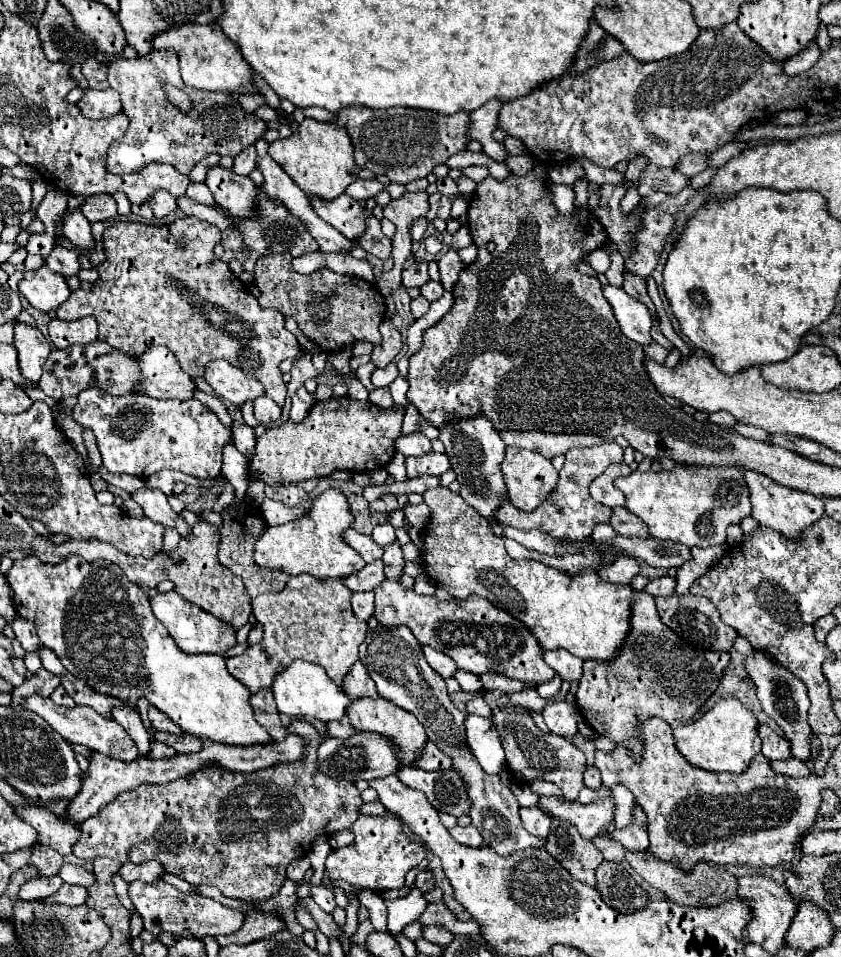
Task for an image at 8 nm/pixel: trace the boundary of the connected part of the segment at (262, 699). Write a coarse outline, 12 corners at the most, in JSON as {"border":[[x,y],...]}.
{"border":[[269,689],[251,695],[251,709],[273,741],[287,737]]}

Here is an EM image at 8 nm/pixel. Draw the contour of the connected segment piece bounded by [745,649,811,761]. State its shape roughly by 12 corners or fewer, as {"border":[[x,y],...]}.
{"border":[[763,649],[745,657],[765,713],[809,759],[809,697]]}

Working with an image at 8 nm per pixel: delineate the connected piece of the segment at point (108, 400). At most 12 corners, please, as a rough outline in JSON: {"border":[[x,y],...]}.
{"border":[[79,393],[109,473],[221,473],[231,431],[197,399]]}

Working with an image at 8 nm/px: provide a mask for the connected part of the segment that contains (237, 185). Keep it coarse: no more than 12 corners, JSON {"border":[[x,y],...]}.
{"border":[[219,165],[209,167],[205,185],[219,207],[251,217],[255,183]]}

